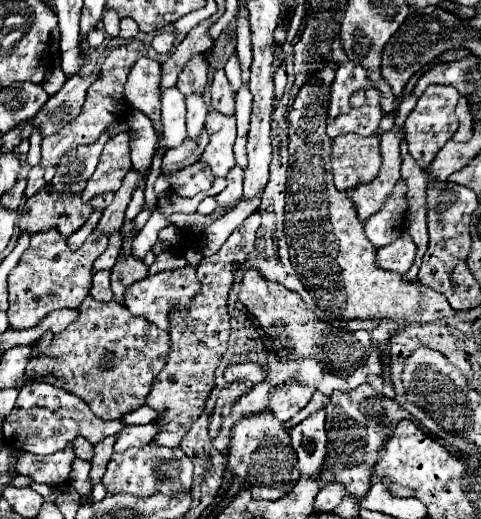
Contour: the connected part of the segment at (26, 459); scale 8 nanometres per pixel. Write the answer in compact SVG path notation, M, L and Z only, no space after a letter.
M66 448L52 456L36 456L28 452L18 452L18 472L30 476L38 484L48 484L52 488L62 488L68 484L72 462L76 458L74 448Z

